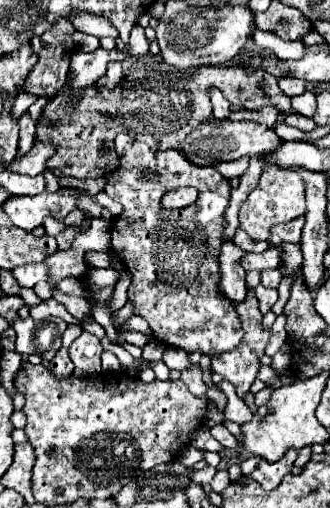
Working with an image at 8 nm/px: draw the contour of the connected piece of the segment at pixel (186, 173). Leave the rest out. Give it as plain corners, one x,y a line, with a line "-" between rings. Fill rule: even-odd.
128,133
116,137
116,153
120,165
114,173
106,175
104,191
122,205
122,215
118,215
112,229
112,249
122,255
122,263
130,273
128,299
134,303
134,315
140,315
148,321
154,337
166,345
180,347
188,353
202,351
204,355
218,355
238,347
244,331
238,321
234,305
222,297
216,289
218,285
218,255
222,247
222,231
226,225
224,213
230,201
230,183
214,167
196,167
186,161
182,153
170,151
152,151
146,143
132,139
-
150,171
156,179
144,179
142,173
-
182,185
198,187
200,195
194,205
184,209
162,209
160,201
168,191
174,191

